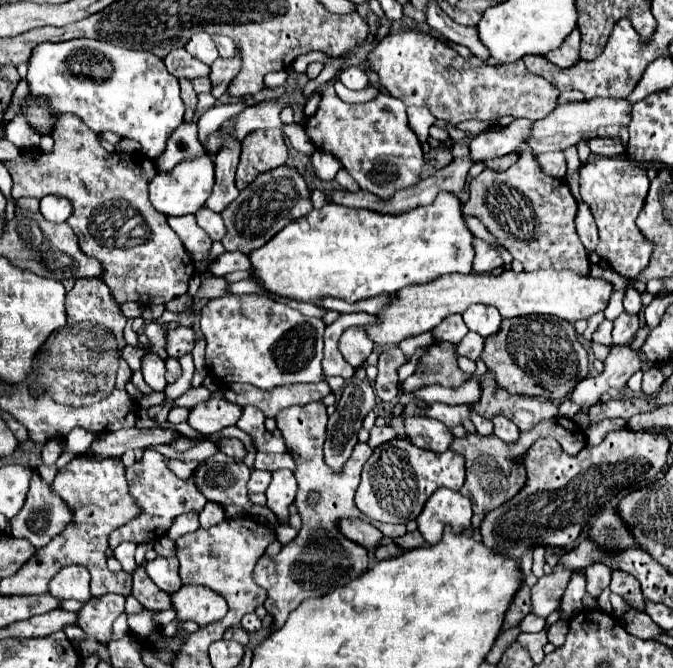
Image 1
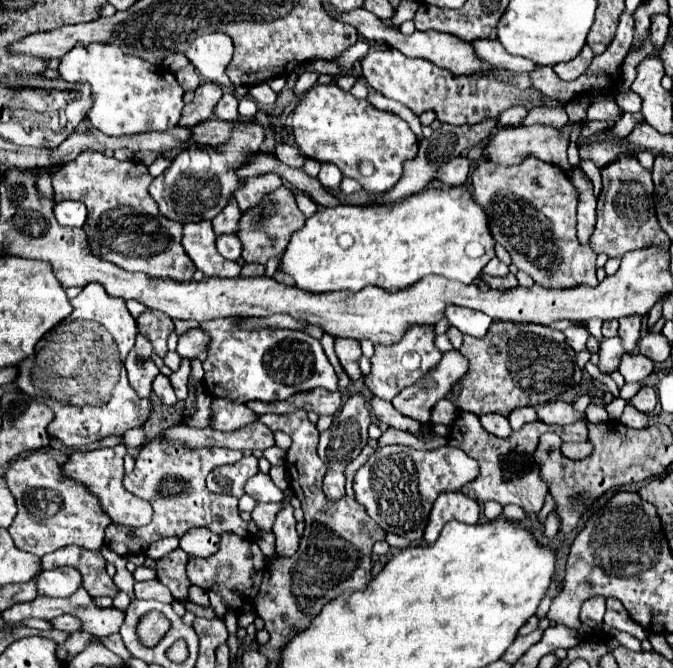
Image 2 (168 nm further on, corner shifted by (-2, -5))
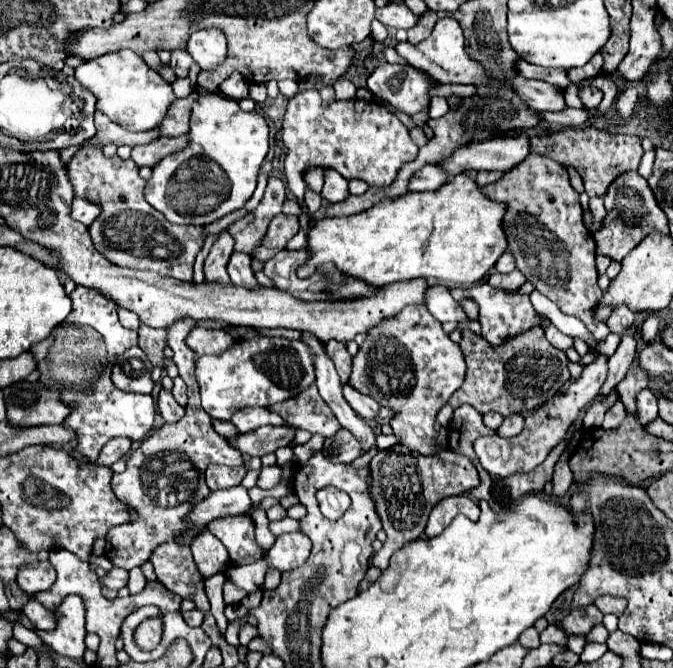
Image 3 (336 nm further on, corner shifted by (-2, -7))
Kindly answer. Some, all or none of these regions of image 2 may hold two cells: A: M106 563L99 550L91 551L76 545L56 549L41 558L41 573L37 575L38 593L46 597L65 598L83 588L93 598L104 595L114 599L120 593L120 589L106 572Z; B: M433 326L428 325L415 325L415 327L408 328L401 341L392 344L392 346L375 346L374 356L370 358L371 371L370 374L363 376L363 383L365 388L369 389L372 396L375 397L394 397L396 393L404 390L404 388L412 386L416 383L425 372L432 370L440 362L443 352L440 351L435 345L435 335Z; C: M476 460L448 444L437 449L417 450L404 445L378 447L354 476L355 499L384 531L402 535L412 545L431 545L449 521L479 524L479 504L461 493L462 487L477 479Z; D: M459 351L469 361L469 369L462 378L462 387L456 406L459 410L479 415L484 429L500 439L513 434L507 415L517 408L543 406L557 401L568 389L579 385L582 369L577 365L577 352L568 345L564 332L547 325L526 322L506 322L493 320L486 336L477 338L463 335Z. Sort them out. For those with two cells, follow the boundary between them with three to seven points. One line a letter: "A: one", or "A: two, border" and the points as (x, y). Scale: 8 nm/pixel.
A: two, border (41, 572), (57, 566), (71, 565), (80, 573), (83, 587)
B: one
C: two, border (460, 491), (445, 491), (433, 502), (422, 533), (422, 542)
D: two, border (479, 416), (495, 412), (506, 417)

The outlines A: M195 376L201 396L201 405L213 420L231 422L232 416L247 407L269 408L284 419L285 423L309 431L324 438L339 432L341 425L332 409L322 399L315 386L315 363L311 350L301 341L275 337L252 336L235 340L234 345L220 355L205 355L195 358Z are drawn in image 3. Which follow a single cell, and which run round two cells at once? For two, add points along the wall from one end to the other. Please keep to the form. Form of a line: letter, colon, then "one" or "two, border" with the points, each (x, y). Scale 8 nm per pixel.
A: two, border (314, 384), (310, 384), (290, 398), (271, 404), (268, 407)

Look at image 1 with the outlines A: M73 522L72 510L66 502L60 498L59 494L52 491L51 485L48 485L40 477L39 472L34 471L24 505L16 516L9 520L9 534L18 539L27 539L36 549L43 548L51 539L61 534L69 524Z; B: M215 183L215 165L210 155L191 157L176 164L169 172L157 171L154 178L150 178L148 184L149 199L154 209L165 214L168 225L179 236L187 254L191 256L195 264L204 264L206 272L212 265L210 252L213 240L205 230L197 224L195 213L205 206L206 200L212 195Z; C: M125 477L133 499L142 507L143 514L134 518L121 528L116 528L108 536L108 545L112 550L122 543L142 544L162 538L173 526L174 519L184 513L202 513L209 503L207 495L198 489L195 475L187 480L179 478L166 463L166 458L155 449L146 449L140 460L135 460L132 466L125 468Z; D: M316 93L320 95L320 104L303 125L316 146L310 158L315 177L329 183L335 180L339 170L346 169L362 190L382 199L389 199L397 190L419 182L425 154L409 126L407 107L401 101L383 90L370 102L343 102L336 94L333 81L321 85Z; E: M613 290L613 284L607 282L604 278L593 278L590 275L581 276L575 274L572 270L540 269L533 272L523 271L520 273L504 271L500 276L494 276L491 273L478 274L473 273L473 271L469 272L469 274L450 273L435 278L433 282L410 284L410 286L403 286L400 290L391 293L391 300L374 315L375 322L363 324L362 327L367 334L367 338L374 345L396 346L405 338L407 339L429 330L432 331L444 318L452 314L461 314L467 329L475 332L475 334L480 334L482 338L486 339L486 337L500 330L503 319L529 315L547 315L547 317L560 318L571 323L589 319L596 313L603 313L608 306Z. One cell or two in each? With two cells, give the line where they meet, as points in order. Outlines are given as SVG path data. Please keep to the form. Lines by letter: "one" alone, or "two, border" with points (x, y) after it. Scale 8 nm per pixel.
A: one
B: two, border (194, 215), (169, 215), (167, 217)
C: one
D: two, border (316, 150), (319, 149), (330, 153), (341, 163), (343, 168)
E: two, border (461, 314), (469, 305), (477, 302), (493, 306), (503, 318)

